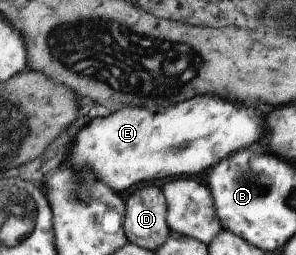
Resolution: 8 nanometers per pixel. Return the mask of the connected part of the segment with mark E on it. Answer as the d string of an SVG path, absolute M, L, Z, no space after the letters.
M202 95L156 113L140 107L126 107L108 117L95 117L74 136L68 159L74 169L92 171L100 183L114 191L118 189L116 193L120 194L138 183L198 175L230 153L256 143L262 131L260 111Z

